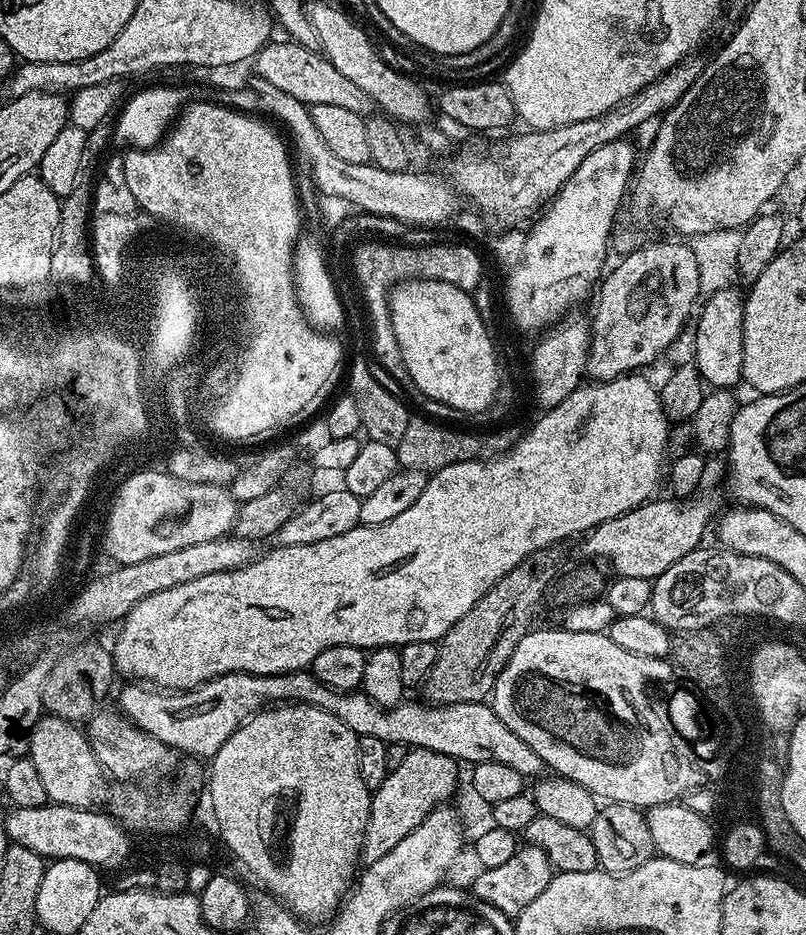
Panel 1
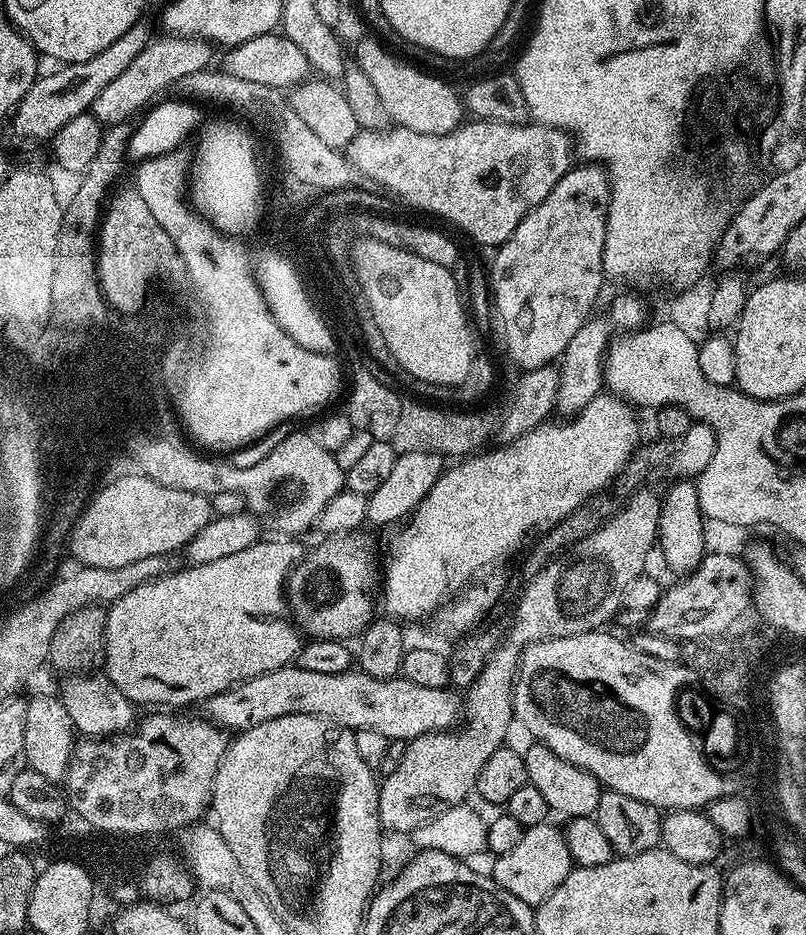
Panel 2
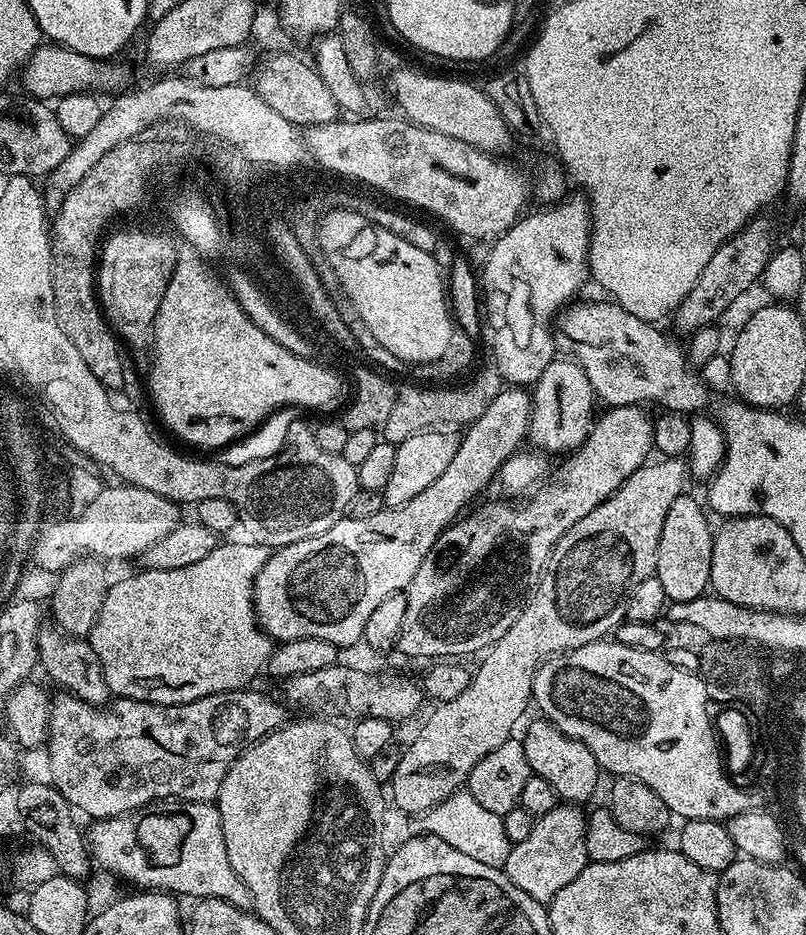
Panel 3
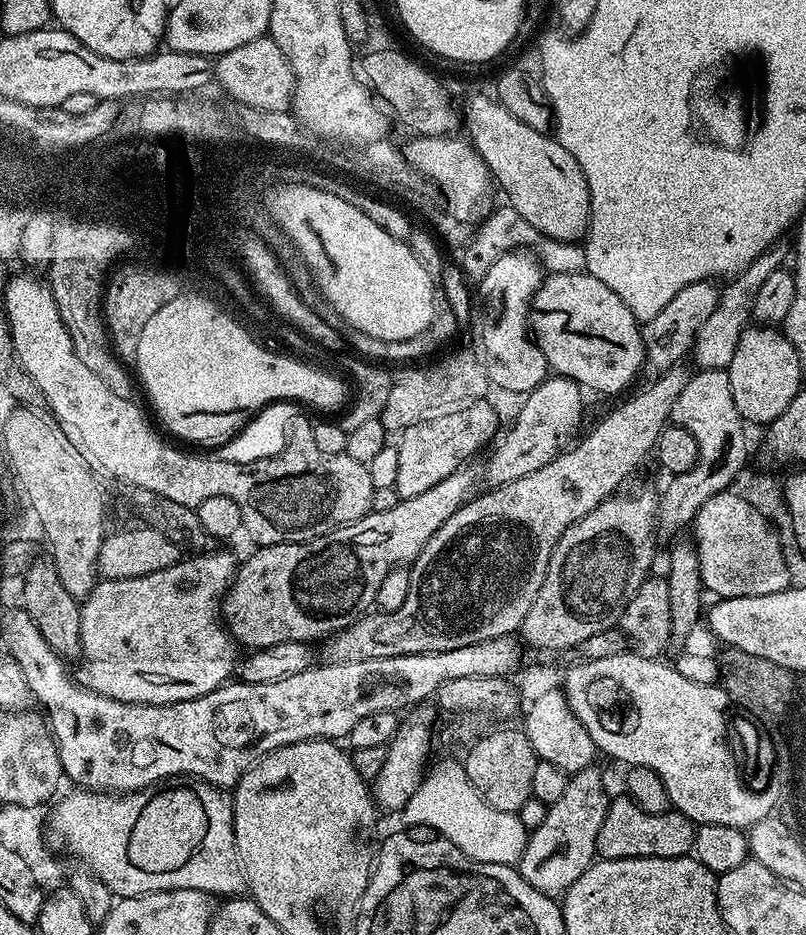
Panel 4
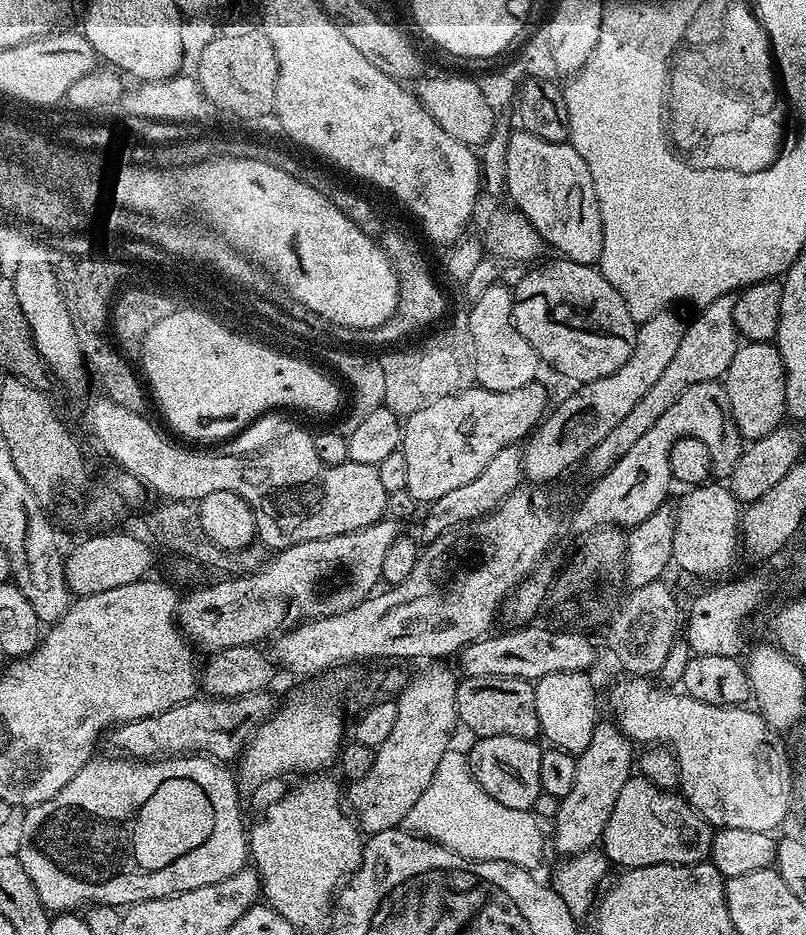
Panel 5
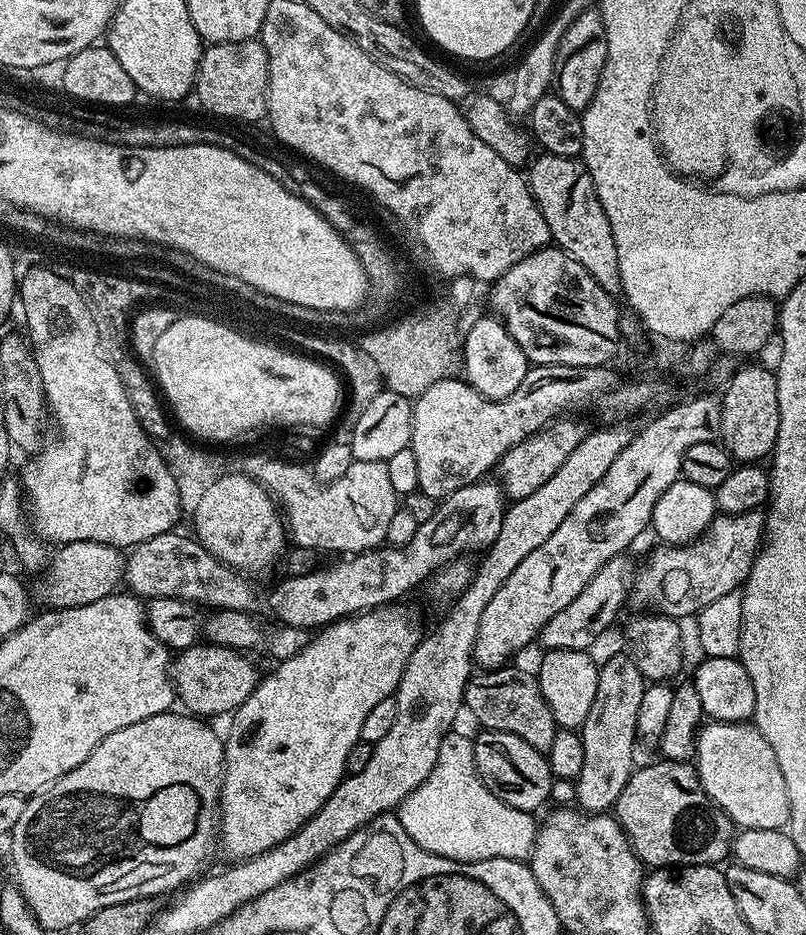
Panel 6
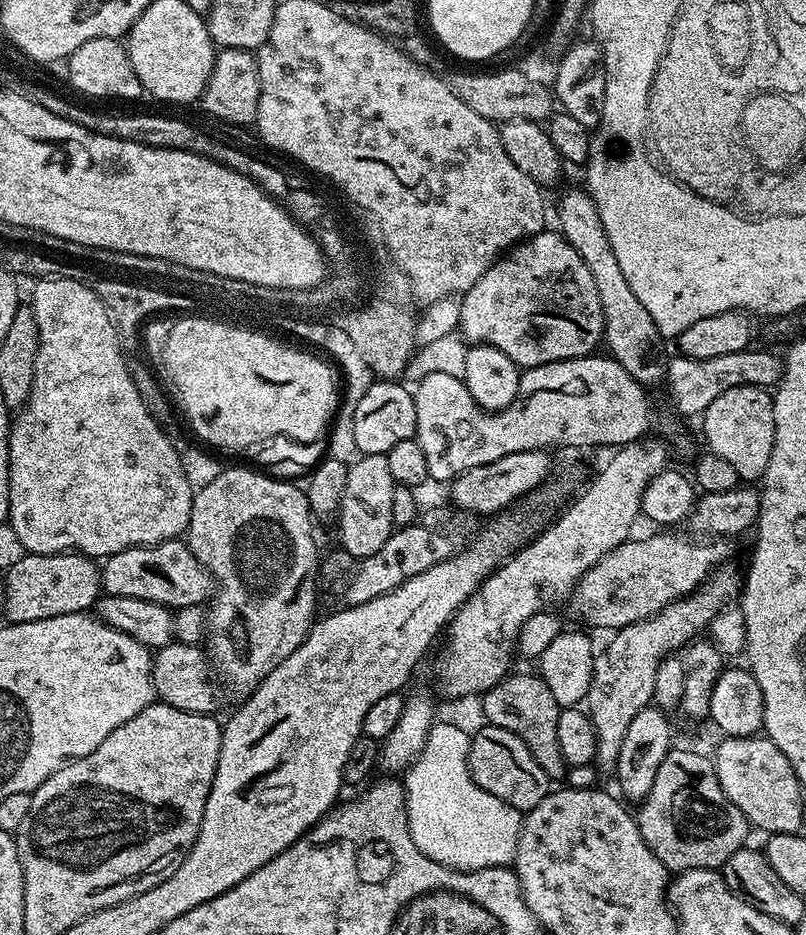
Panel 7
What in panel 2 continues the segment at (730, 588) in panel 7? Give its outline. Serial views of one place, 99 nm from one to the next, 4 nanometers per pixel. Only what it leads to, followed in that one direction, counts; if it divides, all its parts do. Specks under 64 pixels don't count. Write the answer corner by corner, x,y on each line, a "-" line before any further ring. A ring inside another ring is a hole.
552,822
523,829
518,846
509,853
497,855
492,861
494,862
492,868
490,867
490,875
498,882
498,886
502,886
502,890
510,890
510,894
514,894
514,898
522,898
522,902
533,906
546,902
546,898
550,894
554,894
554,890
558,890
558,886
562,886
562,882
566,882
566,878
572,873
574,867
570,846
566,846
564,833
559,827
555,828

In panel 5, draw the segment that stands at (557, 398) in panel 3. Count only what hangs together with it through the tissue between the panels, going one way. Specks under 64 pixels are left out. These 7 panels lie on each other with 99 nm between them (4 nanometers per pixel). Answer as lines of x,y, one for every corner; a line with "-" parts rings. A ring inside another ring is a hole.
513,446
498,450
494,458
474,478
474,482
466,482
466,486
458,486
458,490
450,490
450,494
442,494
442,498
432,501
427,509
428,521
424,524
424,532
428,538
435,538
444,532
451,532
462,524
469,524
472,520
481,520
490,515
505,500
515,488
521,487
524,480
524,467
522,466
522,452
519,447

